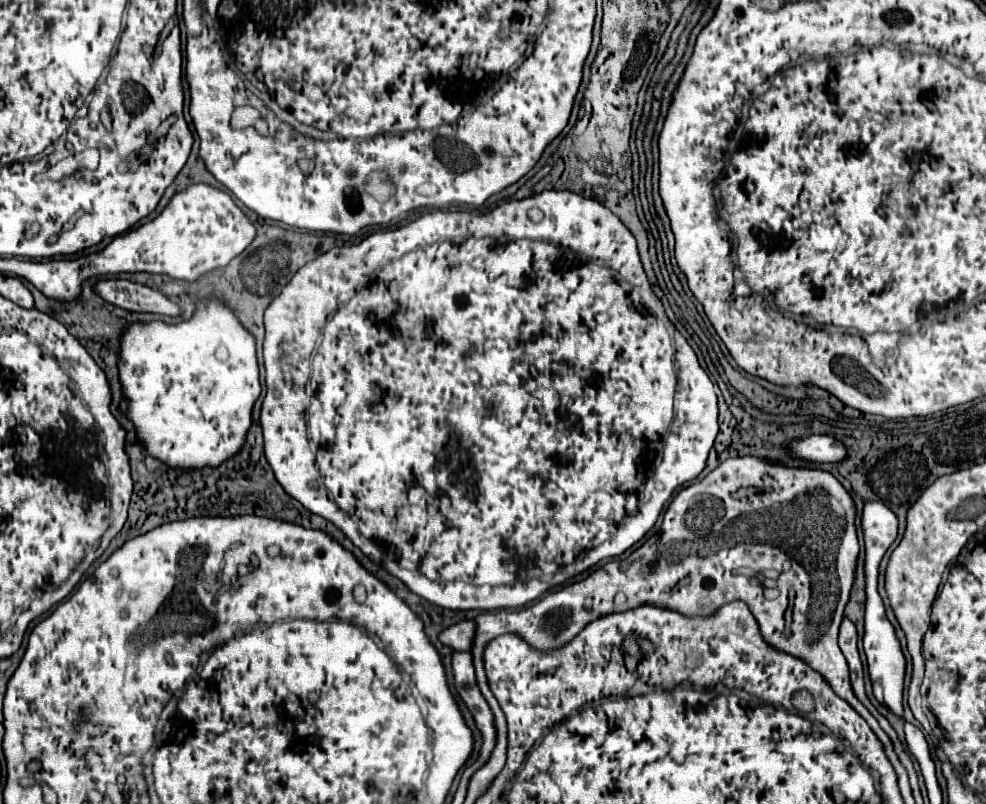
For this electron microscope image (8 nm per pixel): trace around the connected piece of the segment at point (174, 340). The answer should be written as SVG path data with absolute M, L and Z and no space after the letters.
M218 299L202 301L190 321L176 325L162 321L132 323L122 335L120 381L130 401L128 417L132 417L150 455L170 467L216 467L240 451L252 425L252 405L260 395L254 337Z

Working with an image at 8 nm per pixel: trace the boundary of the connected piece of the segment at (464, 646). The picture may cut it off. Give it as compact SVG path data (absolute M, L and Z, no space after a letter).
M460 621L438 635L440 643L454 651L470 651L472 637L474 637L474 621Z

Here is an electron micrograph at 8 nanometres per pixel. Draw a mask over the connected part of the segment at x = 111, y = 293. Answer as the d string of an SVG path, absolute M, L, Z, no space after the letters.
M110 279L96 285L96 293L108 303L132 313L152 313L164 317L180 317L182 311L164 293L126 279Z

